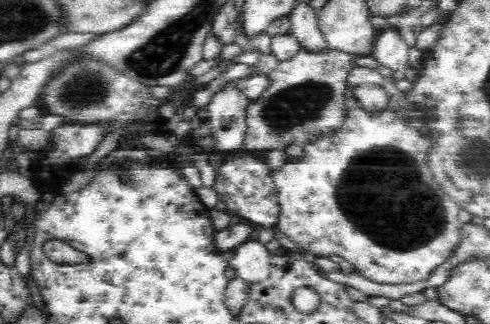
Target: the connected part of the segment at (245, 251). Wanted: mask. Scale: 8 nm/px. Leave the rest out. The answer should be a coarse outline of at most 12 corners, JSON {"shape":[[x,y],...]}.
{"shape":[[251,239],[228,260],[235,276],[250,284],[267,280],[271,252]]}

